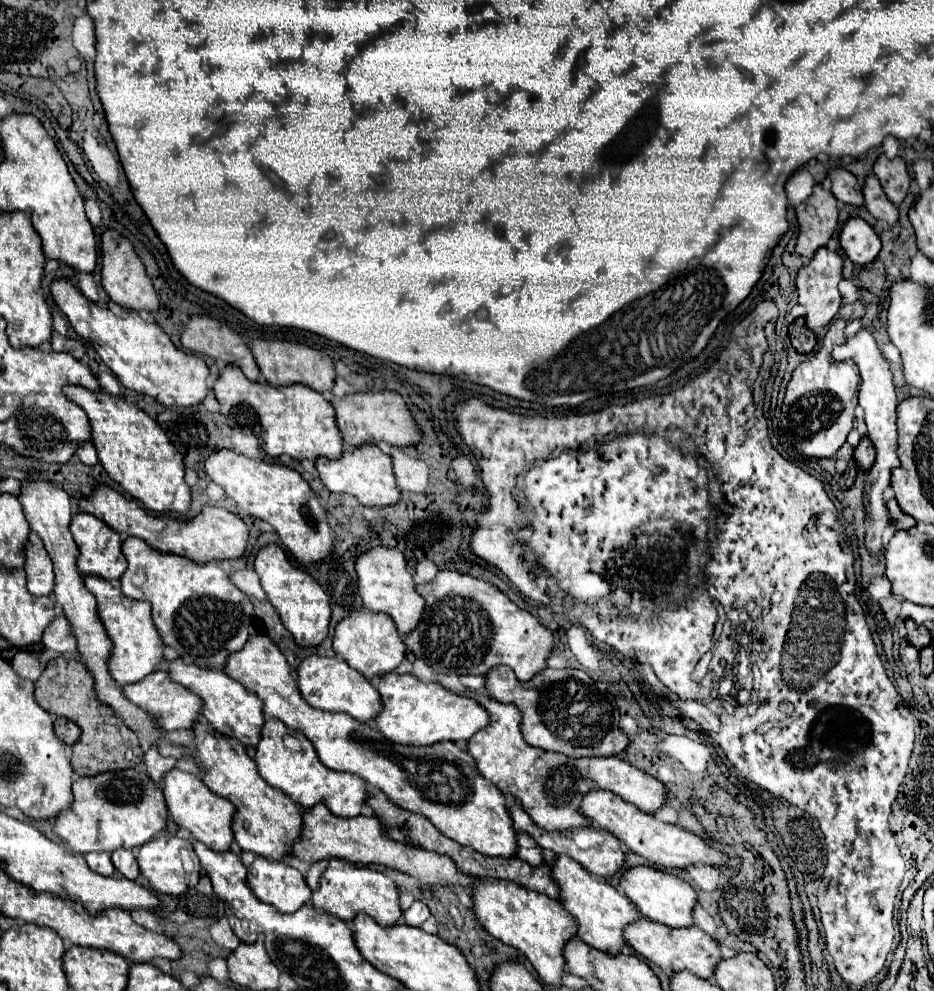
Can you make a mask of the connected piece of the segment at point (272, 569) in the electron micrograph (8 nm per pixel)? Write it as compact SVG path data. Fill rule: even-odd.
M276 544L260 548L260 552L254 558L254 568L260 576L260 584L270 604L278 610L284 626L292 632L294 640L300 646L320 644L328 634L328 622L330 622L330 598L322 590L322 586L308 572L292 566L284 550Z

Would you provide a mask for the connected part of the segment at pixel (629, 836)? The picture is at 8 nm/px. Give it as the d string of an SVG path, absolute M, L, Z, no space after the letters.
M590 790L582 796L582 802L578 806L578 812L586 816L592 824L598 828L608 830L614 834L630 852L646 858L652 864L664 866L664 868L686 868L692 864L710 864L710 866L728 866L728 860L722 852L716 852L710 848L702 838L696 834L682 830L672 824L664 824L656 820L652 814L646 814L632 804L626 804L622 798L614 796L606 790Z

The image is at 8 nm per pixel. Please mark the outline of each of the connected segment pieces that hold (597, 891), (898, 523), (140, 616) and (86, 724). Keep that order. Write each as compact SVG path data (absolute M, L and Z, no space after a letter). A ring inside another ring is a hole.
M564 854L556 856L556 860L552 862L552 880L558 884L562 908L576 918L578 938L596 950L620 954L620 948L624 946L622 928L640 918L634 904L630 904L630 900L626 900L626 896L622 896L606 880L594 878L590 872L586 872L580 864Z
M890 500L890 502L888 502L888 512L890 512L890 522L894 524L896 530L908 530L908 528L916 526L916 520L914 520L912 516L904 514L904 512L900 510L900 506L898 506L896 500Z
M84 576L86 588L96 596L98 602L98 618L104 624L104 630L108 638L112 640L112 650L108 658L110 676L118 682L118 686L134 684L156 670L156 666L164 660L162 656L162 640L154 628L154 622L150 620L150 604L142 600L126 598L120 592L118 582L102 580L98 576Z
M64 656L54 658L44 668L36 682L36 702L54 716L66 716L82 730L80 740L72 746L72 768L80 776L96 776L102 772L134 768L142 762L142 748L136 732L132 732L112 712L108 704L102 704L94 690L94 678L80 660L68 660Z

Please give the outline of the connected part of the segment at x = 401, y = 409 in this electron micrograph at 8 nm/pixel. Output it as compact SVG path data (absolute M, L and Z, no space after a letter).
M370 390L370 392L354 392L346 398L338 400L330 396L332 406L336 408L336 426L342 434L346 448L356 448L360 444L376 444L386 442L394 448L402 448L408 444L416 444L420 440L420 434L414 426L414 418L410 416L406 402L398 392L392 390Z

